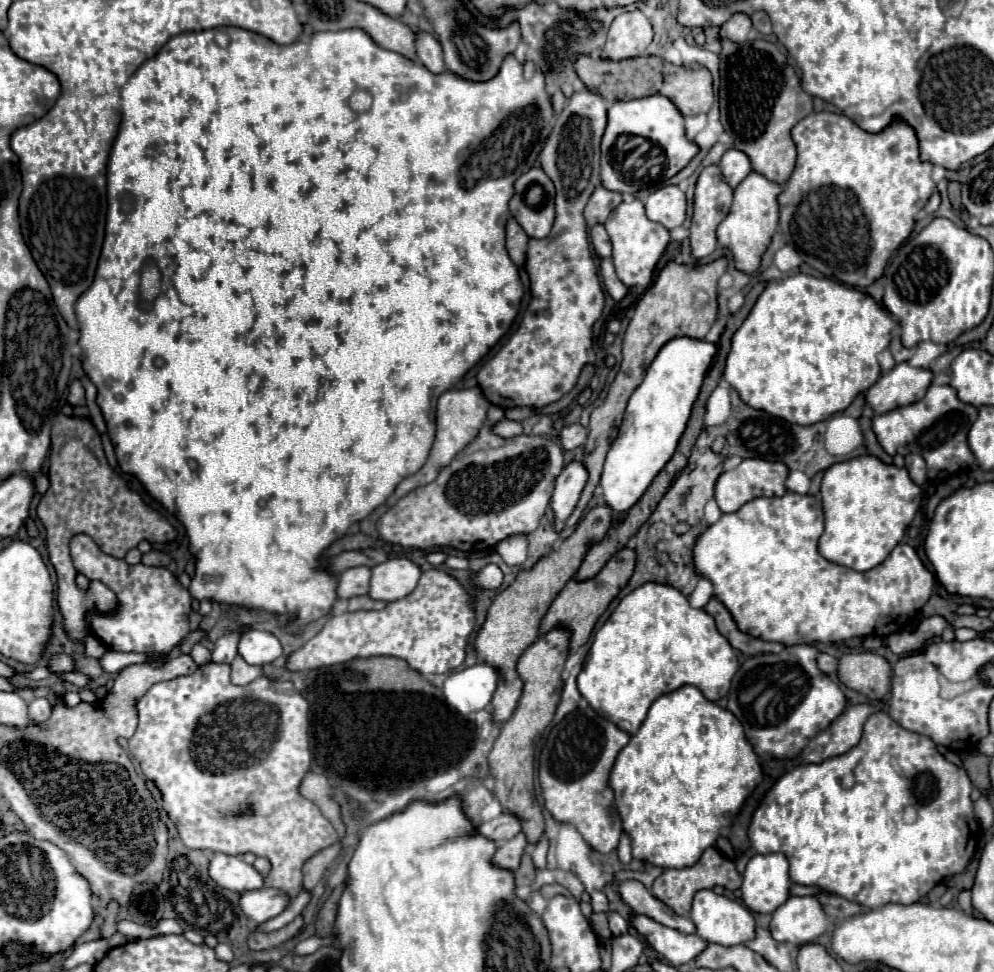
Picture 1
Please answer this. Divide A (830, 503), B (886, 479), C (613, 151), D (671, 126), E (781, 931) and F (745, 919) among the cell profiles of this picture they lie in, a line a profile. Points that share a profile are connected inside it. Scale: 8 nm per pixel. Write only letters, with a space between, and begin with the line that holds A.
A B
C D
E
F

